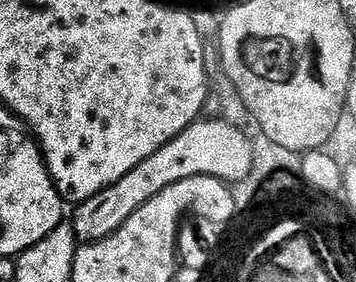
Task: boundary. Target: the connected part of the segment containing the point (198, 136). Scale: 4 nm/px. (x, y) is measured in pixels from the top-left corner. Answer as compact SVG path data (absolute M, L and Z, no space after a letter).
M201 119L190 123L186 131L170 139L166 147L158 147L154 155L142 159L142 163L138 163L134 171L122 175L118 183L98 191L98 195L90 195L90 199L79 202L75 206L76 214L70 217L77 242L91 243L114 235L114 231L118 231L118 227L122 227L122 223L126 223L126 219L130 219L130 215L138 211L138 207L146 207L146 203L150 203L154 195L162 195L166 187L174 187L174 183L182 183L182 179L216 177L222 183L235 183L246 179L254 163L251 137L247 137L243 129L234 127L228 121L215 120Z

